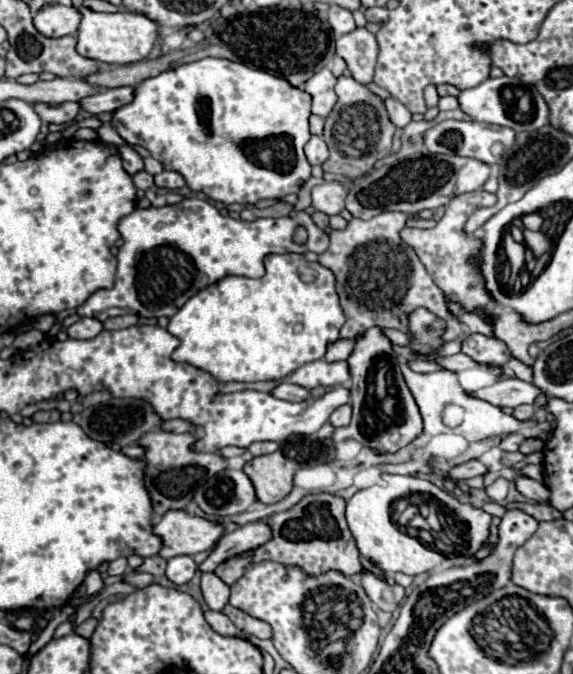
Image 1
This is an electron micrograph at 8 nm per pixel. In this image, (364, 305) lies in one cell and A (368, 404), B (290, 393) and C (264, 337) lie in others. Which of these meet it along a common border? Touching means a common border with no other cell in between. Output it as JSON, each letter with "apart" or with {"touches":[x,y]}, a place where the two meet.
{"A":{"touches":[371,326]},"B":"apart","C":{"touches":[336,294]}}

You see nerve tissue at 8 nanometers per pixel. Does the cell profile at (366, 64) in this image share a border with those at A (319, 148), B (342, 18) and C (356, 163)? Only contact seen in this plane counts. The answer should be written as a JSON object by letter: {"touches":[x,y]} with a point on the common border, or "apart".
{"A":"apart","B":{"touches":[345,34]},"C":{"touches":[356,80]}}

